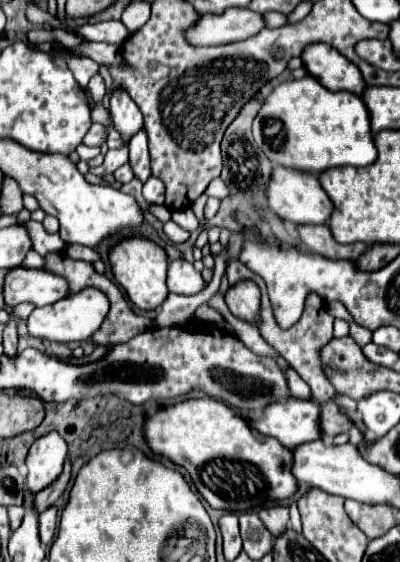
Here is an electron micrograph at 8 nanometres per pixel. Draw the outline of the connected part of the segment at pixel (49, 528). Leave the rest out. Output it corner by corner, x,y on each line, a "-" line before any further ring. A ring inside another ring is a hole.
49,507
43,515
39,515
39,537
43,545
49,545
53,541
57,527
57,507

